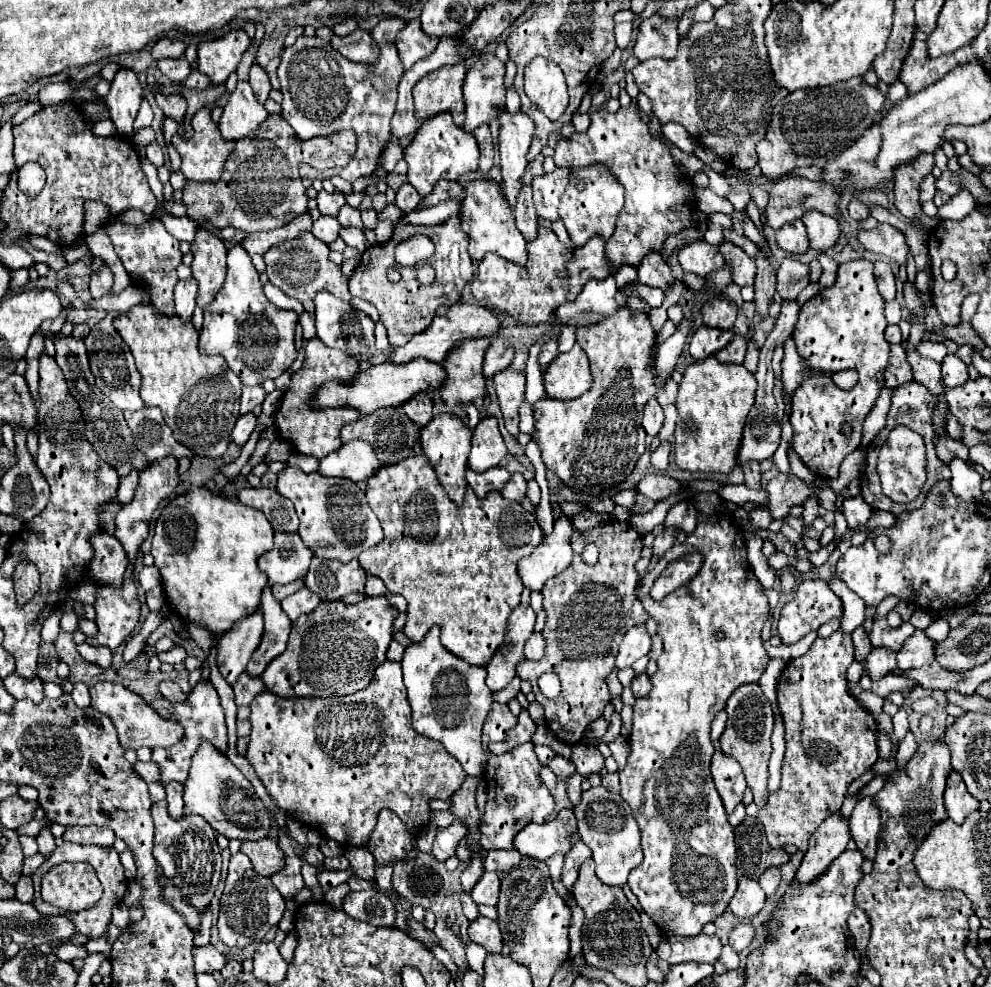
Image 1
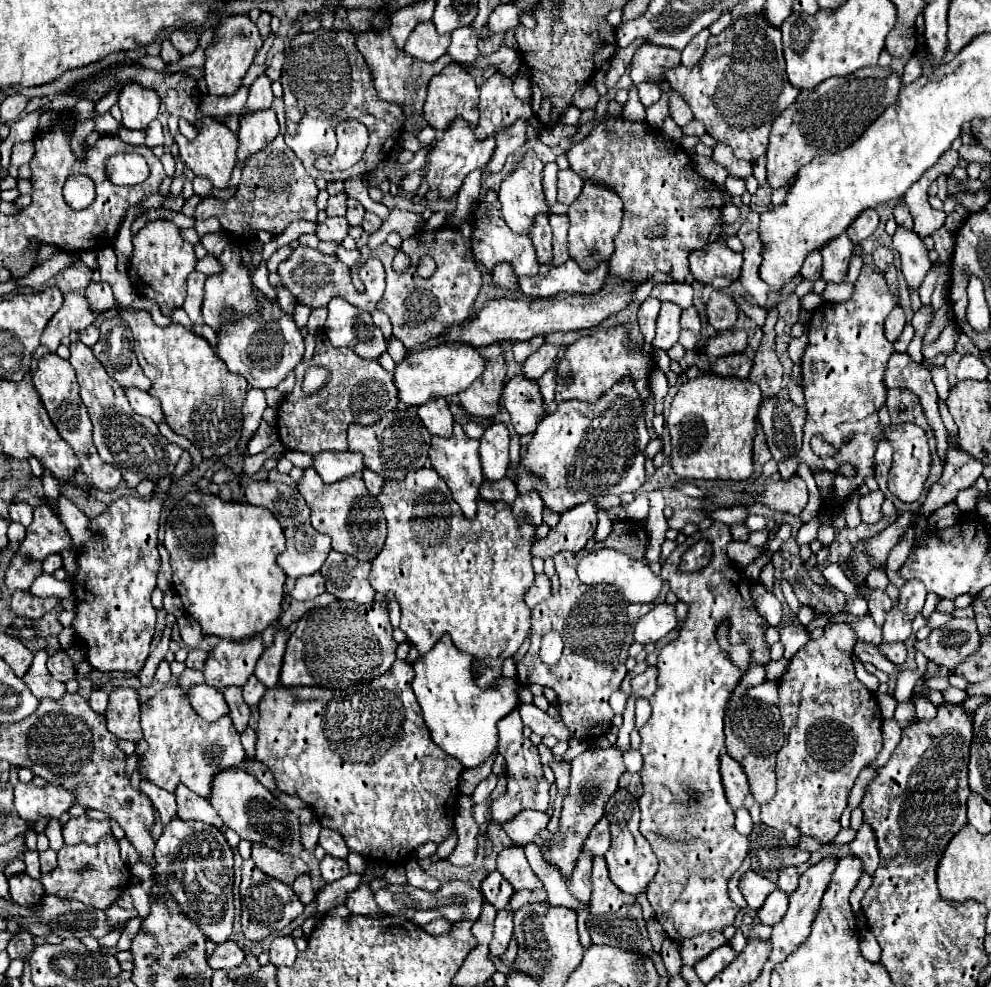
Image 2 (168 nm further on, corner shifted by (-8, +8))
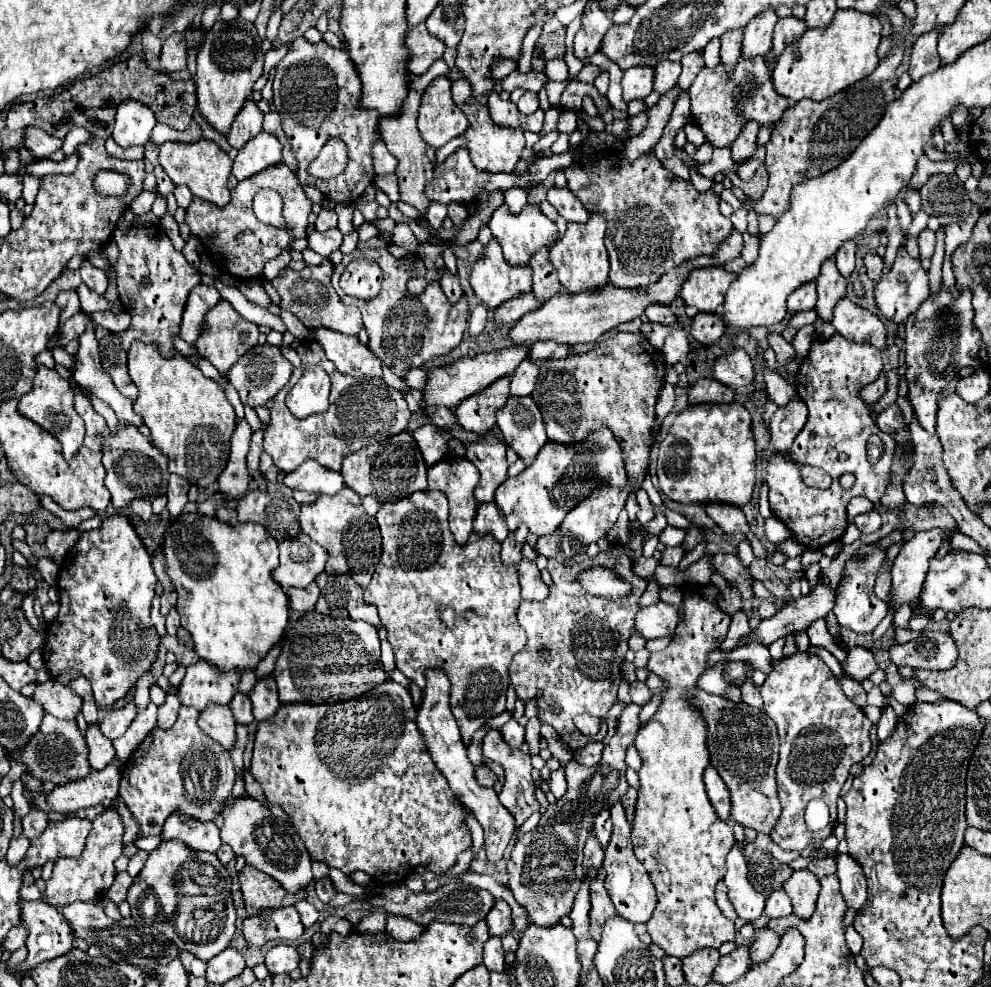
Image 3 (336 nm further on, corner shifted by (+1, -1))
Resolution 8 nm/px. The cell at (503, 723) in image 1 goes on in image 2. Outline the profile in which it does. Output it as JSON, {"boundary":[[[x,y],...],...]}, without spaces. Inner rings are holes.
{"boundary":[[[518,709],[510,711],[504,719],[500,719],[498,723],[498,751],[500,755],[506,759],[506,777],[508,777],[508,789],[504,793],[504,797],[500,799],[500,803],[492,805],[492,819],[496,823],[504,823],[508,819],[514,817],[514,813],[522,811],[522,809],[536,809],[536,811],[546,811],[548,803],[550,803],[550,795],[548,795],[548,783],[542,775],[542,765],[540,765],[540,755],[536,745],[526,739],[522,735],[522,719]],[[512,803],[516,807],[512,807]],[[500,805],[500,809],[498,809]]]}

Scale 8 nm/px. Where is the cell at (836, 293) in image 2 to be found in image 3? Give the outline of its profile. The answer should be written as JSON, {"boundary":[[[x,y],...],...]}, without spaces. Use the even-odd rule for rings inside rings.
{"boundary":[[[847,296],[837,302],[831,324],[837,328],[839,334],[849,336],[853,340],[869,340],[875,348],[881,350],[887,346],[887,330],[881,318],[871,314],[869,310],[859,308]]]}

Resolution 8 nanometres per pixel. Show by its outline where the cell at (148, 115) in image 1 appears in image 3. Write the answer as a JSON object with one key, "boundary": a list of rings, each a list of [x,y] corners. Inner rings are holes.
{"boundary":[[[73,128],[73,130],[69,130],[69,134],[63,138],[63,152],[65,152],[65,156],[71,156],[75,150],[77,150],[77,146],[81,146],[81,144],[87,144],[89,140],[93,140],[93,136],[85,130],[85,128]]]}

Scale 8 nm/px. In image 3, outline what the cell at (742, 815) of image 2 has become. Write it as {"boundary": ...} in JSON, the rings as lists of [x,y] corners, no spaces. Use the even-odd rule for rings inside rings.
{"boundary":[[[735,842],[727,854],[727,874],[725,874],[725,884],[729,888],[727,896],[737,912],[739,918],[745,922],[753,922],[755,918],[761,916],[765,908],[765,896],[759,894],[751,882],[747,880],[747,866],[741,854],[743,846]]]}

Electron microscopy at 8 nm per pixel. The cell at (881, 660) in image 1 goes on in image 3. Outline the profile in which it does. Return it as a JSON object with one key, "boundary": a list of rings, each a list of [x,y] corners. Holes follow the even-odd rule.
{"boundary":[[[933,528],[927,532],[915,532],[915,536],[903,544],[891,568],[889,610],[897,610],[899,606],[911,604],[919,598],[919,588],[923,584],[929,558],[937,554],[943,538],[949,536],[951,532]]]}

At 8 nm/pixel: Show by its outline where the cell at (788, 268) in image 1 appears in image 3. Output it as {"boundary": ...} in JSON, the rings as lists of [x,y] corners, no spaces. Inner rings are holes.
{"boundary":[[[803,310],[803,312],[797,312],[789,318],[787,322],[787,328],[801,328],[805,324],[813,324],[817,320],[817,312],[815,310]]]}

